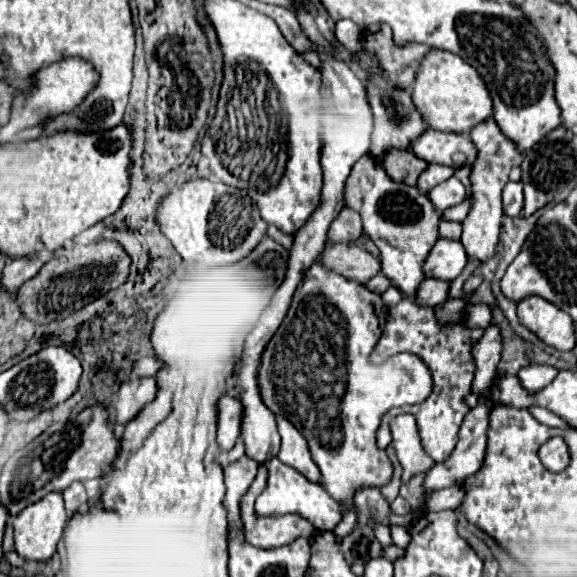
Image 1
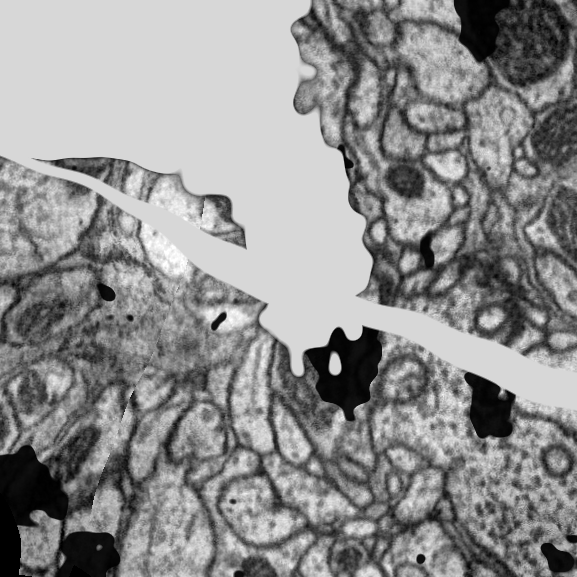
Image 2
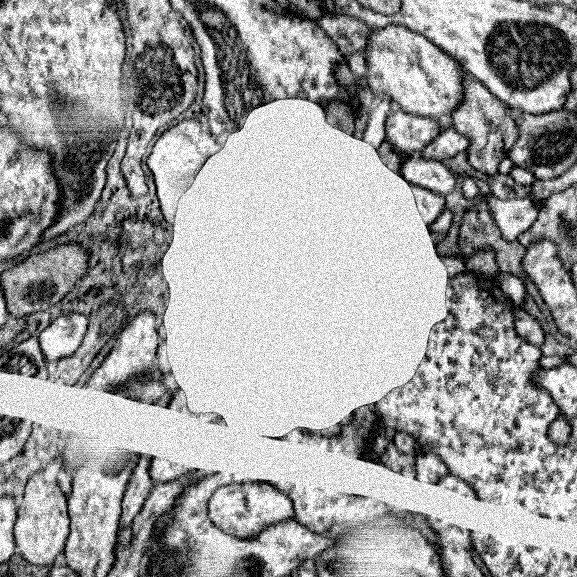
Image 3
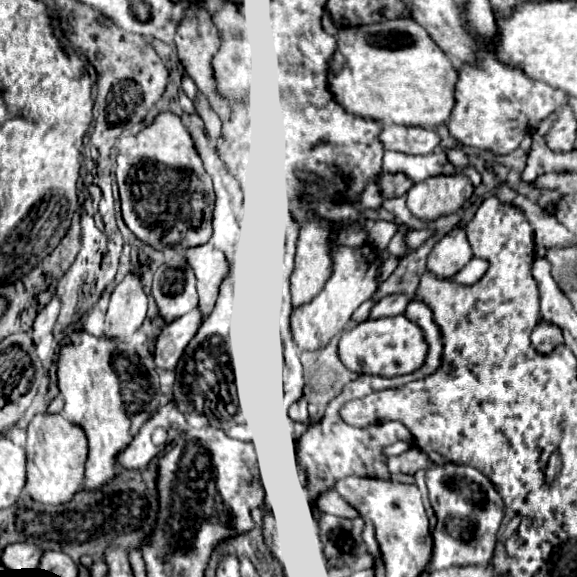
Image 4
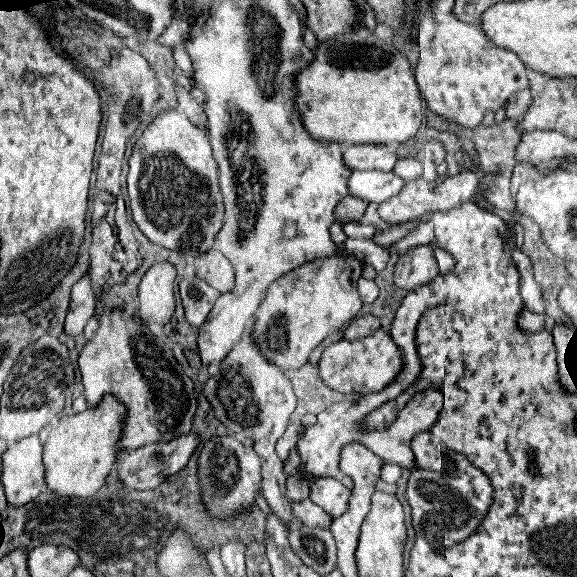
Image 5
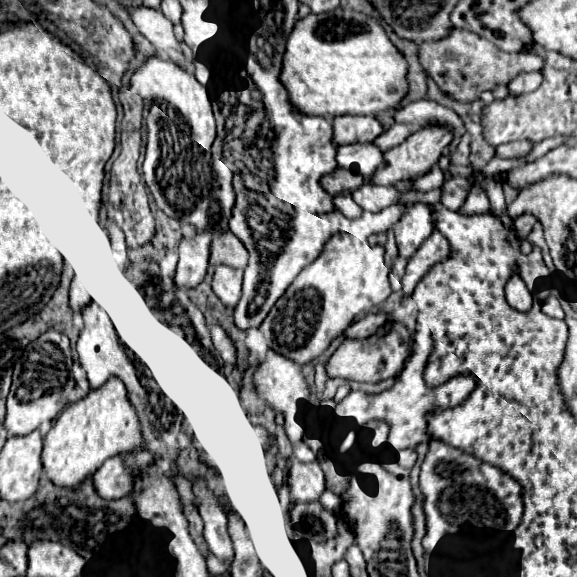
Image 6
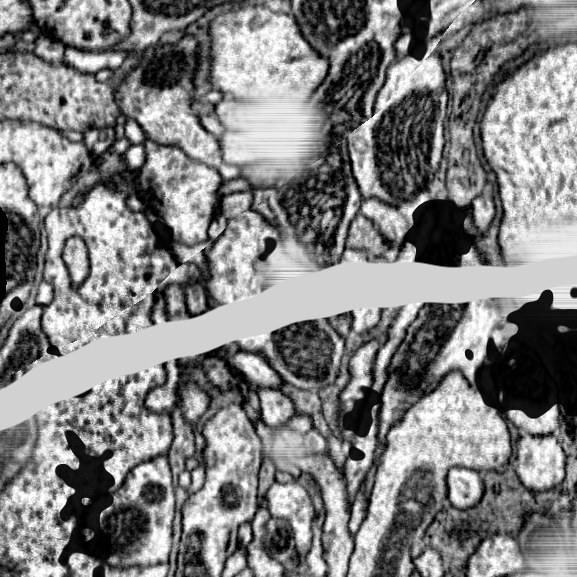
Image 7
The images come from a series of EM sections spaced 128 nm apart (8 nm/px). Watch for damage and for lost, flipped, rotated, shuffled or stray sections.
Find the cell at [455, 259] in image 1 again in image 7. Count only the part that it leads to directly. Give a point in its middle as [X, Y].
[251, 368]

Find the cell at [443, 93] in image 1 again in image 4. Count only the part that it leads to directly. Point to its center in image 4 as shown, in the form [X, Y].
[389, 71]

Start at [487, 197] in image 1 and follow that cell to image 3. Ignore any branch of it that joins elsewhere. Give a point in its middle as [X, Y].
[490, 125]

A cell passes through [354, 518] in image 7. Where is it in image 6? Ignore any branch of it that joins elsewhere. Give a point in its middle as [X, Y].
[214, 565]

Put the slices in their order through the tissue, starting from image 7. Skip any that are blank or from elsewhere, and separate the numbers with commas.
7, 6, 5, 4, 3, 2, 1

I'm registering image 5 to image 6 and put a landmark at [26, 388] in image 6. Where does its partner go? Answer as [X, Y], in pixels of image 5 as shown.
[25, 388]

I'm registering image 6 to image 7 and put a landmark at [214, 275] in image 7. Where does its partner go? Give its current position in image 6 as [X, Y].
[372, 285]

